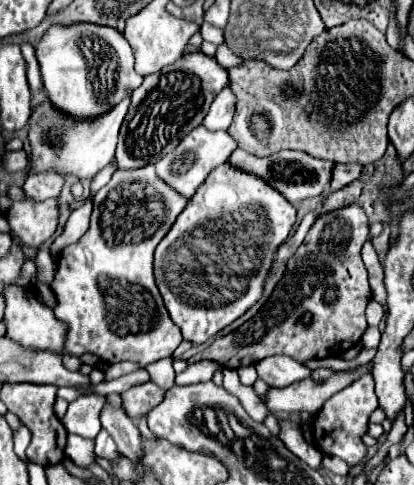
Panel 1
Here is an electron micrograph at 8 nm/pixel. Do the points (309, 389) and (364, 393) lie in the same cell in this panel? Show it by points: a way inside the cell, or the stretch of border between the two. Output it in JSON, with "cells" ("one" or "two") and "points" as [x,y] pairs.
{"cells":"two","points":[[315,416],[331,396],[350,386],[362,375],[372,375]]}

